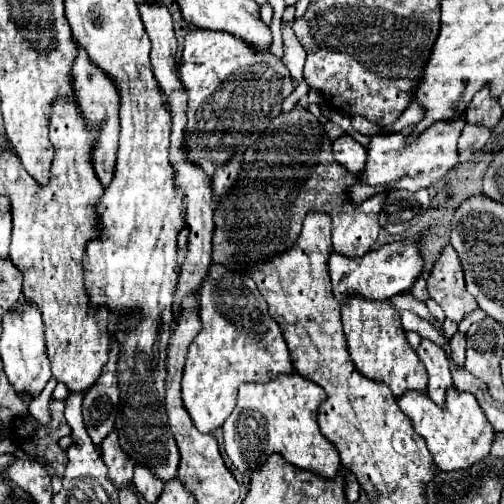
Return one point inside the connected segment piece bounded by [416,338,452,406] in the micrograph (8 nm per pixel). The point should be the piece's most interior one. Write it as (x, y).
(433, 356)

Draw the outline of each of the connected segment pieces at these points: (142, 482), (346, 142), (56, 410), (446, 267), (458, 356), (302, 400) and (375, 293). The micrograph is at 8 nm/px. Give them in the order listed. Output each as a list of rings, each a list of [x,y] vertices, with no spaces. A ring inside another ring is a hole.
[[[136,466],[134,468],[134,478],[132,478],[136,490],[146,498],[146,502],[156,502],[156,498],[162,492],[162,484],[160,480],[156,480],[156,474],[152,474],[152,470],[144,470],[144,466]]]
[[[342,136],[332,144],[332,152],[336,162],[340,162],[348,172],[360,174],[364,170],[364,160],[366,160],[366,148],[358,144],[352,136]]]
[[[50,400],[50,422],[46,426],[40,424],[30,412],[16,416],[12,420],[12,438],[14,438],[16,446],[20,446],[20,450],[30,458],[44,458],[48,472],[56,474],[60,478],[62,478],[64,466],[66,466],[66,452],[58,446],[58,440],[62,436],[68,436],[68,434],[70,434],[70,428],[64,420],[64,400]]]
[[[452,246],[442,250],[434,270],[430,272],[428,294],[442,306],[446,318],[454,320],[456,324],[478,306],[476,298],[466,290],[464,270]]]
[[[456,332],[450,338],[450,348],[452,348],[452,360],[456,364],[464,364],[464,356],[466,356],[466,334]]]
[[[292,372],[292,374],[282,374],[272,378],[272,382],[248,382],[242,384],[238,390],[238,404],[234,408],[234,412],[228,416],[228,420],[224,422],[222,430],[224,430],[224,444],[226,444],[226,454],[232,460],[232,464],[244,472],[248,468],[258,466],[260,462],[264,462],[270,454],[278,452],[282,454],[290,464],[300,466],[304,470],[312,470],[320,476],[332,478],[336,476],[336,470],[340,468],[340,458],[336,448],[332,446],[332,442],[328,442],[328,438],[324,438],[324,434],[320,432],[320,426],[316,422],[318,418],[318,410],[324,404],[324,390],[314,384],[312,380]]]
[[[420,236],[402,242],[390,242],[386,246],[380,246],[378,250],[370,250],[364,258],[340,258],[340,254],[332,252],[328,260],[334,296],[340,302],[350,294],[360,294],[370,300],[382,300],[392,298],[398,292],[406,292],[422,274],[422,266],[424,260],[420,254]]]

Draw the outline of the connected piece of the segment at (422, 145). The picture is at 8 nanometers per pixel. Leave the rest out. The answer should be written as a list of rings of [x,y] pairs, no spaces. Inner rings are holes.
[[[464,114],[456,118],[456,122],[434,122],[428,130],[424,130],[416,140],[408,142],[408,134],[412,134],[412,126],[404,128],[402,132],[394,132],[388,136],[376,134],[370,138],[368,146],[368,160],[366,170],[360,174],[358,184],[348,190],[352,202],[364,202],[366,198],[386,192],[404,188],[416,192],[420,188],[430,188],[432,184],[440,182],[456,164],[458,164],[458,138],[466,126]],[[410,150],[410,154],[408,154]]]

